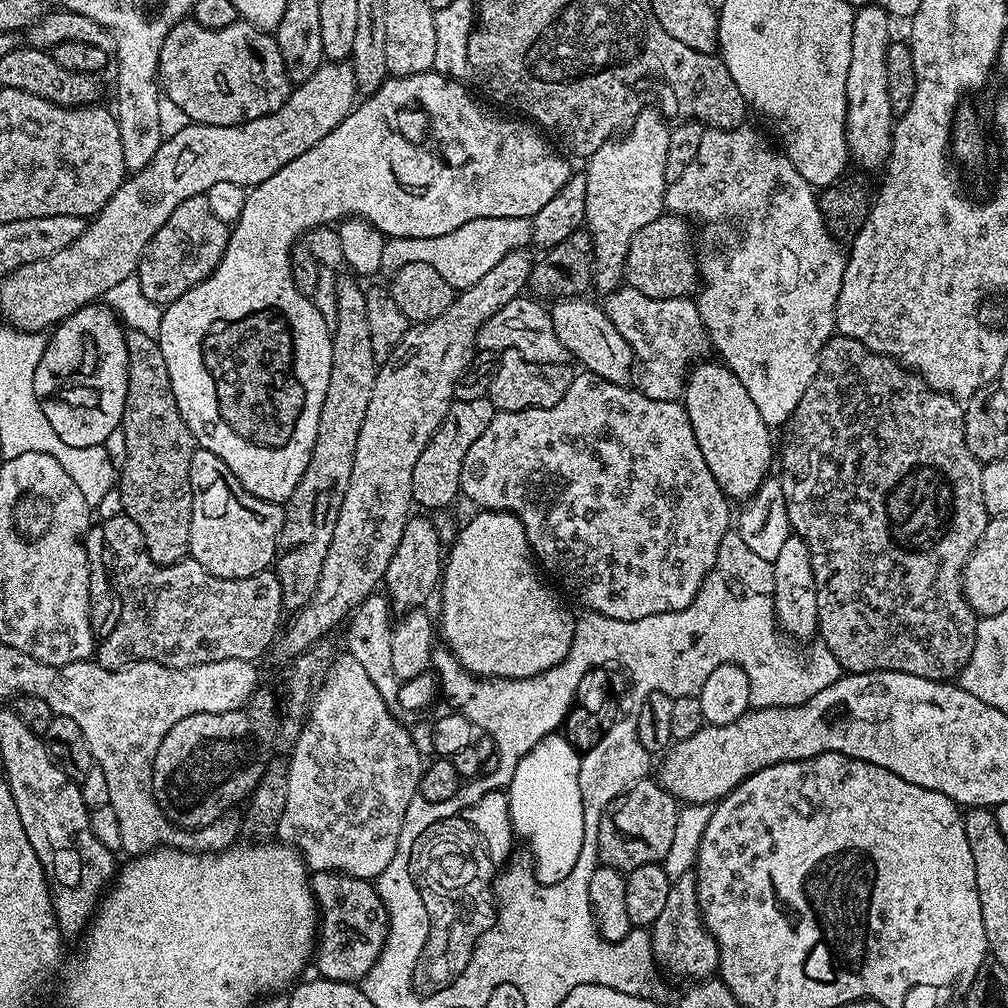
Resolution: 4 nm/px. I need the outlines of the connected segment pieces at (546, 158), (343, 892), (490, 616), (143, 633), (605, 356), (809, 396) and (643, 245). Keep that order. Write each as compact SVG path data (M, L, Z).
M435 70L413 76L393 76L385 80L379 91L361 99L353 107L352 113L337 128L330 130L330 134L326 134L326 138L322 138L318 146L310 146L306 154L298 154L298 158L286 162L286 166L282 166L278 174L270 174L266 182L257 184L245 195L242 214L231 225L228 245L216 269L198 286L186 290L182 298L163 309L164 317L160 320L158 339L162 346L162 358L166 358L166 370L170 370L170 386L174 390L178 410L186 426L190 426L190 434L194 434L197 445L210 450L210 454L218 454L218 458L222 458L222 462L230 466L234 478L238 478L238 482L242 482L242 486L250 494L278 505L283 505L290 499L310 462L311 450L314 449L314 442L318 437L319 415L322 413L323 399L329 385L332 346L330 325L325 322L324 316L311 299L299 292L292 277L293 245L305 233L312 228L332 226L341 220L359 218L373 224L385 238L438 238L442 234L450 234L450 230L458 230L458 226L466 226L466 222L474 222L474 218L531 218L574 175L574 168L568 165L569 157L563 151L556 152L557 145L539 127L523 119L507 120L506 117L491 112L496 111L491 107L483 108L464 86L461 81L443 76Z
M312 872L310 876L312 893L316 896L318 905L318 947L314 953L314 968L321 977L326 980L337 980L338 982L360 982L371 972L372 967L378 962L378 958L384 949L384 940L388 937L388 911L384 905L384 899L378 894L375 883L370 880L363 880L357 876L347 876L345 872Z
M480 510L475 513L477 516L465 526L464 529L455 533L454 539L451 541L450 547L447 549L446 559L442 564L442 579L438 585L438 600L440 596L440 620L438 616L438 632L444 635L443 643L449 652L456 657L456 661L461 664L466 672L471 672L477 678L495 678L497 680L521 680L522 678L530 678L542 674L546 670L550 670L554 666L558 666L566 658L566 654L570 650L570 646L574 642L574 630L576 629L577 617L571 616L564 609L564 604L540 581L540 576L536 573L538 569L537 561L532 555L532 548L528 544L526 538L526 530L522 526L522 522L518 522L518 518L509 512L490 512Z
M121 515L105 520L102 527L104 527L102 539L107 555L112 555L110 568L114 573L114 587L120 597L120 617L118 618L118 626L114 626L114 630L110 630L110 634L99 641L94 653L95 663L102 665L106 670L118 670L126 667L127 664L137 664L143 660L165 664L171 668L189 668L206 662L222 662L223 660L251 660L256 662L259 661L258 658L263 652L265 655L271 649L282 628L280 615L285 615L286 612L282 598L282 586L279 584L279 578L275 571L259 572L250 578L218 578L214 574L210 574L210 570L206 570L206 566L202 566L198 561L191 558L182 559L177 564L156 564L154 558L150 558L150 554L146 550L142 530L138 530L138 526L134 526L134 522L129 516Z
M560 298L551 305L550 311L554 330L566 346L569 357L577 360L581 369L594 373L598 378L606 378L606 382L627 385L634 376L634 357L626 338L614 330L614 322L604 313L599 303L591 304L588 298Z
M837 335L829 340L823 351L820 352L820 365L816 371L816 376L806 386L806 394L802 394L802 402L794 410L792 419L786 425L788 437L784 440L784 453L779 453L778 464L784 467L784 476L779 477L780 485L786 498L786 510L792 523L792 531L795 535L803 538L810 550L810 566L814 570L814 582L816 583L816 593L818 594L818 636L819 639L834 654L834 658L840 663L841 669L845 673L853 672L901 672L902 674L918 674L918 678L930 678L931 680L955 681L960 675L960 671L970 662L974 654L974 642L976 641L976 612L968 605L968 597L964 595L964 570L968 560L972 557L972 552L978 546L978 542L986 534L986 526L989 522L989 514L986 506L982 502L982 465L980 461L970 454L970 446L966 442L966 430L964 429L965 405L957 397L950 396L946 392L939 392L930 387L925 380L913 374L903 364L890 359L877 352L872 352L862 342L850 339L849 336Z
M662 214L642 226L642 230L634 234L626 254L624 280L627 287L642 290L646 298L691 297L698 288L698 255L692 249L692 232L688 227L689 221L675 214Z

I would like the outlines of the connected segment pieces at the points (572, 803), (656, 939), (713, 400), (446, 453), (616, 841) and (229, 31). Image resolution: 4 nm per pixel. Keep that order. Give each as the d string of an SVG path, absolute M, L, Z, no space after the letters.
M531 753L518 762L506 789L513 833L524 838L532 852L532 871L544 885L562 882L577 865L585 833L585 811L577 776L568 776L568 768L544 768Z
M692 872L682 874L682 878L672 881L670 894L658 918L650 925L650 931L652 956L669 977L693 976L691 979L699 982L711 977L719 969L718 942L704 924L704 915L698 902L698 886Z
M709 362L697 363L695 367L689 371L688 379L684 385L682 403L684 409L688 412L690 426L694 426L694 438L698 438L698 450L702 450L702 458L706 458L706 466L710 466L710 474L714 474L718 486L724 491L724 495L728 497L729 501L736 502L737 500L737 502L743 502L759 490L764 480L769 479L770 472L768 472L768 467L774 464L774 452L772 456L773 433L770 431L768 424L762 422L762 414L758 414L758 406L754 406L753 400L750 399L750 394L746 394L746 386L742 386L742 382L738 382L738 378L731 372L728 365L723 362L715 362L716 364L708 363Z
M487 396L473 400L453 399L446 418L438 426L434 438L418 454L418 462L414 462L412 475L412 498L417 505L424 508L444 508L452 504L461 495L460 479L462 478L462 461L466 458L466 450L482 438L486 426L496 417L497 410L489 402Z
M645 778L631 785L627 792L615 796L602 814L598 826L599 863L625 874L638 866L661 863L674 843L674 826L678 826L680 809L676 797L655 779Z
M191 18L180 20L162 42L158 79L163 95L168 96L170 102L175 102L180 109L186 110L191 123L210 126L238 126L254 118L262 118L281 108L294 87L288 79L275 35L249 24L243 18L222 30L206 30L206 26L198 26L198 22Z

